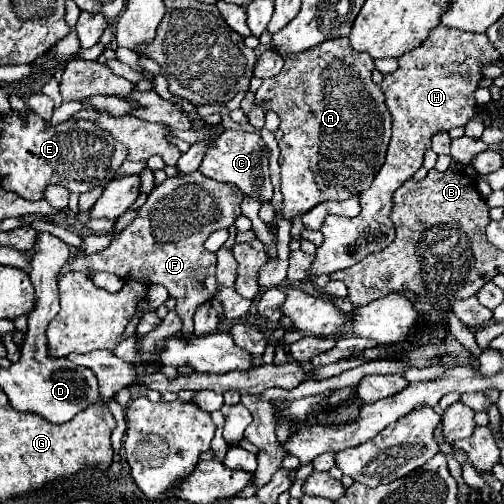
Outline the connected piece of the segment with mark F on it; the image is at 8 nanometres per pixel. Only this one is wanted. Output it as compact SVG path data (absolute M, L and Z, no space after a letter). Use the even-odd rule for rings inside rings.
M200 172L166 178L148 194L146 204L136 212L134 220L112 236L106 250L74 258L68 270L84 274L88 274L88 270L100 270L116 274L122 280L142 278L148 284L162 284L170 296L176 298L176 312L184 322L182 334L192 336L192 316L196 308L204 304L204 300L212 300L218 288L214 278L216 254L204 248L204 240L214 230L234 224L240 216L242 198L242 192L232 184L210 180Z

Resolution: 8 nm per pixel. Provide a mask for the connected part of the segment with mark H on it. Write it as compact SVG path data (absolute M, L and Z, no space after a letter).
M436 26L434 32L430 32L428 40L422 46L418 46L418 48L406 52L406 56L398 58L398 70L392 72L392 74L386 74L384 82L380 86L384 96L386 96L386 106L388 106L388 110L392 114L392 138L390 138L386 162L380 168L378 176L374 178L372 186L360 194L362 212L356 218L326 216L326 224L322 226L322 234L326 238L324 238L324 244L316 250L316 258L314 258L314 264L312 264L312 274L314 276L316 274L332 274L332 272L350 268L356 262L360 262L362 258L366 258L368 254L380 252L382 248L392 244L394 234L396 234L396 228L394 228L394 224L390 220L390 210L394 206L392 196L422 166L424 154L426 154L426 150L430 150L432 136L438 134L438 132L450 132L456 126L466 126L476 116L482 118L486 128L492 126L490 110L486 106L476 104L474 92L476 92L480 80L484 78L482 66L484 64L494 64L500 58L502 58L500 52L496 52L496 48L488 42L486 34L472 34L472 32L452 30L452 28L446 28L446 26Z

